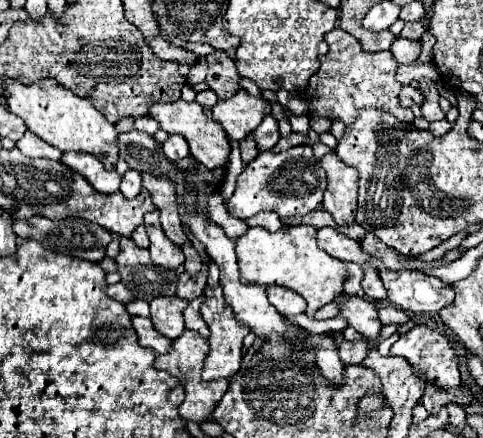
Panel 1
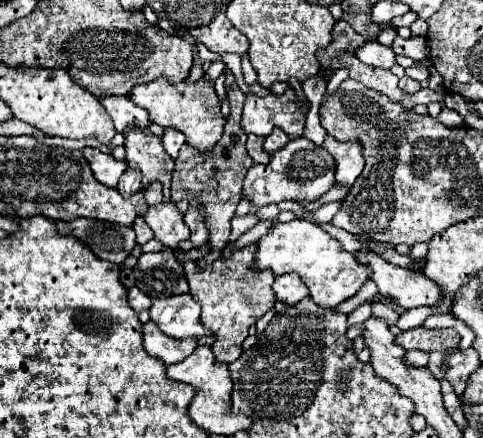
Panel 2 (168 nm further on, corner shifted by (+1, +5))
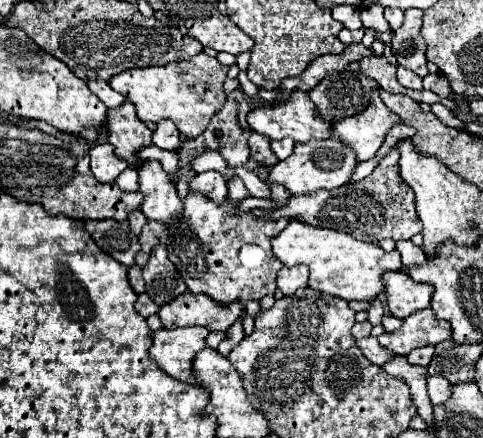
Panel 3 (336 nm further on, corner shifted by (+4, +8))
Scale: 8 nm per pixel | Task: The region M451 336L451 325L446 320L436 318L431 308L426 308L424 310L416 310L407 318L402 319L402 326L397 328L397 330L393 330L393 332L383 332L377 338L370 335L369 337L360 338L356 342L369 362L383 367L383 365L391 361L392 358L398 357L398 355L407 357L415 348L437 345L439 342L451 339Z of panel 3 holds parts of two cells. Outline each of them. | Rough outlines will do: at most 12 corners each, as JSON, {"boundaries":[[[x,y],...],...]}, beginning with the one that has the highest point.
{"boundaries":[[[426,308],[383,332],[382,348],[407,357],[451,339],[451,325]],[[375,336],[356,340],[369,362],[383,367],[396,352],[382,348]]]}

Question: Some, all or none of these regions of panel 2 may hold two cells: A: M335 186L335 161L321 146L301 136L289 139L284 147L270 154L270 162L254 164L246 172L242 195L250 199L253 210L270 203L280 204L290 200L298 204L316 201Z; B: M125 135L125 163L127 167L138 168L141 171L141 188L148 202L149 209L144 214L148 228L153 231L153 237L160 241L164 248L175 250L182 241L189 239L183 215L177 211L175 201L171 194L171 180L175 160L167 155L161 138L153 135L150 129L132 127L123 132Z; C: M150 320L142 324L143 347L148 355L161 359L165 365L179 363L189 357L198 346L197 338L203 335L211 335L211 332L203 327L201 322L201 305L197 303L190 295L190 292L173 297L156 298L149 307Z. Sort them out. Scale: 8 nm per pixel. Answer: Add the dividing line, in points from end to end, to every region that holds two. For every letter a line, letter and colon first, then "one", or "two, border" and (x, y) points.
A: one
B: two, border (142, 189), (151, 182), (156, 181), (162, 188), (162, 195), (168, 201), (172, 199)
C: two, border (150, 320), (165, 334), (174, 338), (196, 338)

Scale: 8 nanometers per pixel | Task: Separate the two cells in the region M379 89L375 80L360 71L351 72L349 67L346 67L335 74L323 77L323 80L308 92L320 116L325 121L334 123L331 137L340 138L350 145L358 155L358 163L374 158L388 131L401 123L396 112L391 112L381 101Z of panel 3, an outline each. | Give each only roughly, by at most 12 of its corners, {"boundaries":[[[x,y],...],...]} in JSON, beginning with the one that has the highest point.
{"boundaries":[[[349,67],[308,92],[325,121],[355,116],[375,80]],[[374,87],[363,112],[334,123],[358,155],[374,158],[388,131],[401,123]]]}

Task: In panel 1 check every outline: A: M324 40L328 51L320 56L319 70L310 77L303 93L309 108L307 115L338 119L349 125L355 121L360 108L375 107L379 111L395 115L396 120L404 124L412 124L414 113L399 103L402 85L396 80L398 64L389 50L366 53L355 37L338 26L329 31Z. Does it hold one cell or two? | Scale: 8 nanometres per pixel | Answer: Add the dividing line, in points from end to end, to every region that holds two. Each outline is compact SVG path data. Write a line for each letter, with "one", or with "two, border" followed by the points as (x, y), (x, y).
A: one

